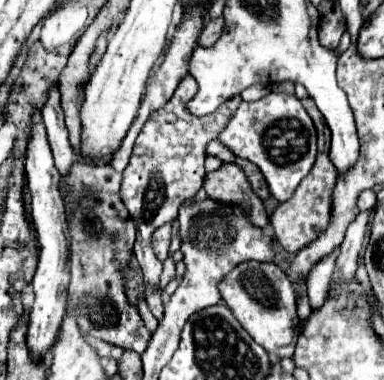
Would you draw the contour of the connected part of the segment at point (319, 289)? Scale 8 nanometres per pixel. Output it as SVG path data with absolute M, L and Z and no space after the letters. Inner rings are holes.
M338 249L328 257L324 259L322 263L318 263L310 275L310 283L308 283L308 301L310 301L310 307L312 311L320 309L320 303L324 303L324 297L326 297L326 291L330 287L330 275L334 271L334 263L336 263L336 257L338 257Z

